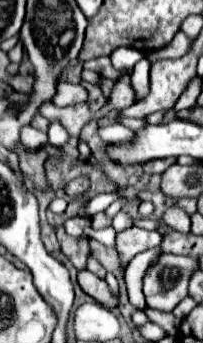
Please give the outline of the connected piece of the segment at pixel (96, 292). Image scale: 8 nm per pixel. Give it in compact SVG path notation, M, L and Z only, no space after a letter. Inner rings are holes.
M79 271L79 275L77 275L77 281L79 281L79 285L81 285L81 289L87 293L87 295L91 295L95 301L99 301L101 305L105 305L107 309L117 309L119 307L119 295L115 295L111 289L109 289L109 285L103 281L103 279L99 279L97 275L93 275L91 271Z

